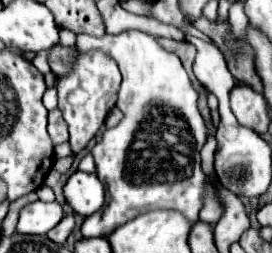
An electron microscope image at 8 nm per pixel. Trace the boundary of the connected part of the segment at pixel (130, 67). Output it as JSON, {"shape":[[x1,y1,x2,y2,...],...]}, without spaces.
{"shape":[[124,30,102,38,79,34,76,47,80,52,100,50,114,58,122,72,116,106,124,112,122,122,106,130,102,142,92,148,96,176,106,184,106,202,98,212,84,218,82,236,108,236,116,226,154,208,178,210,190,222,196,222,204,194,200,150,206,142,208,126,198,110,198,94,180,58,164,50,154,34,142,30]]}

